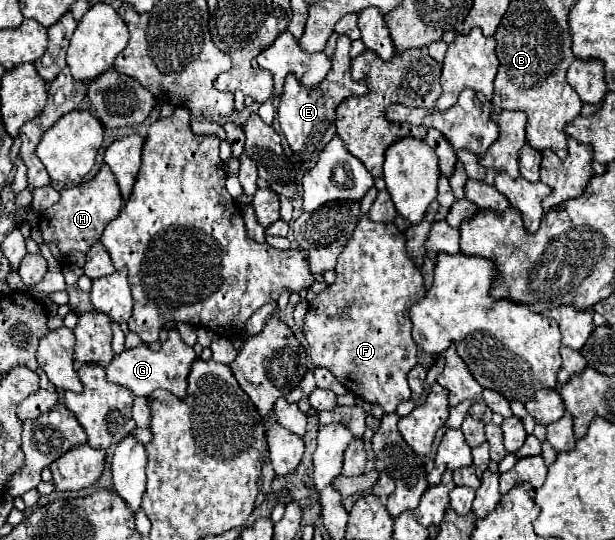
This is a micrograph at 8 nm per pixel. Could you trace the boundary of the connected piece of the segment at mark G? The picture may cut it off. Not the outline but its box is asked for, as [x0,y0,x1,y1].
[106,328,196,398]

